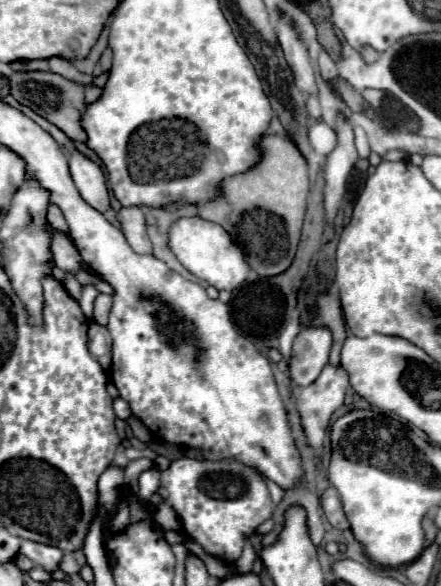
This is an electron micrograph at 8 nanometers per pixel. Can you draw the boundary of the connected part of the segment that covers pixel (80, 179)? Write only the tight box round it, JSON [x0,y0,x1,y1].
[69,150,111,212]

